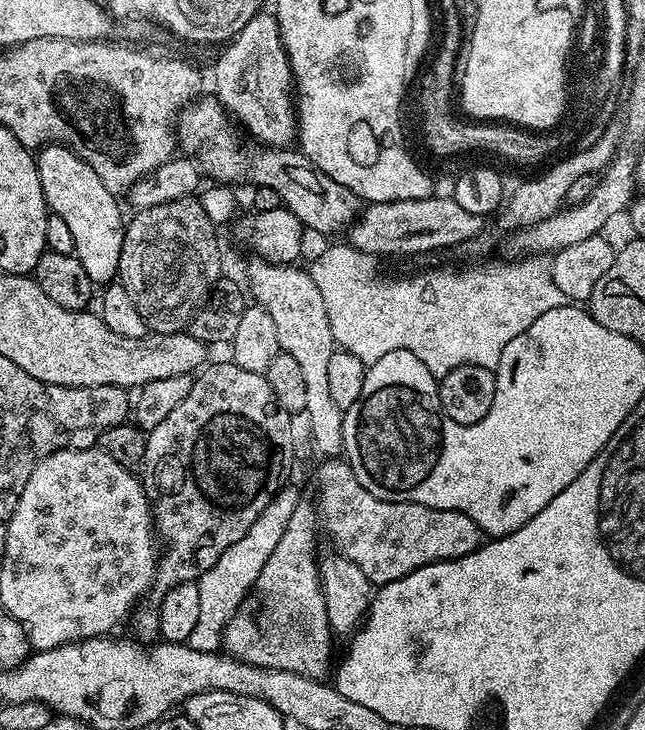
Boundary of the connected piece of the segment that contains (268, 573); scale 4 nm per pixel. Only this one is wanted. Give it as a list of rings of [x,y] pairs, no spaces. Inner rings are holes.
[[[297,503],[283,534],[273,543],[270,558],[266,558],[262,566],[262,574],[258,574],[254,592],[260,595],[264,603],[264,609],[260,612],[260,624],[254,613],[237,611],[224,628],[223,651],[235,660],[257,664],[259,668],[297,672],[312,680],[323,681],[334,664],[334,633],[328,625],[326,602],[320,589],[316,516],[310,505]]]

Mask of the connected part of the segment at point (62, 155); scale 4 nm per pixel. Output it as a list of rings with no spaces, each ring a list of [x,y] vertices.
[[[50,144],[39,149],[36,156],[36,169],[48,207],[53,213],[61,215],[70,226],[74,238],[74,255],[82,262],[82,266],[86,266],[86,274],[90,274],[93,285],[107,286],[113,283],[118,276],[126,227],[126,216],[120,213],[120,204],[116,201],[119,199],[101,182],[98,174],[94,174],[94,170],[85,160],[79,160],[72,153],[72,149],[64,147],[63,144]]]

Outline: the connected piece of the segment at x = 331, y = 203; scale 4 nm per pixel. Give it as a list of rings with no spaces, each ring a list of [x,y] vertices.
[[[204,94],[193,100],[187,108],[180,111],[174,127],[179,147],[199,165],[200,172],[207,179],[208,176],[212,179],[209,181],[219,182],[224,186],[237,186],[243,180],[249,180],[249,185],[252,186],[270,186],[270,190],[276,191],[280,196],[281,205],[289,208],[305,228],[310,227],[327,234],[343,233],[362,212],[360,197],[346,190],[346,186],[334,182],[334,178],[319,172],[304,157],[303,152],[291,147],[252,146],[256,148],[249,152],[240,148],[241,133],[215,95]]]

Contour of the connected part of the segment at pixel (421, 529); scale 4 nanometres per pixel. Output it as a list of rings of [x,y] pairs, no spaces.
[[[328,458],[323,463],[316,472],[320,520],[336,543],[335,551],[350,558],[374,586],[389,584],[439,560],[457,560],[480,547],[480,528],[466,514],[374,498],[343,459]]]

